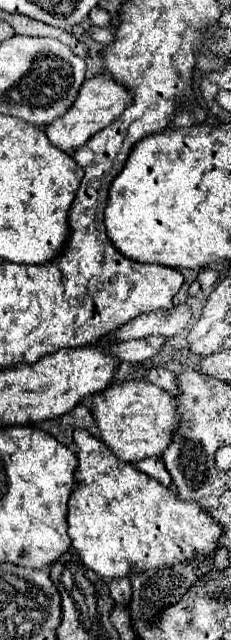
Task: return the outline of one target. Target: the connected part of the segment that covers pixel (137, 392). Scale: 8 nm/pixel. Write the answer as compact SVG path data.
M149 381L113 383L109 389L95 395L93 403L93 415L101 431L101 439L119 459L127 463L137 463L145 457L161 457L171 445L175 431L183 425L177 411L177 399Z

